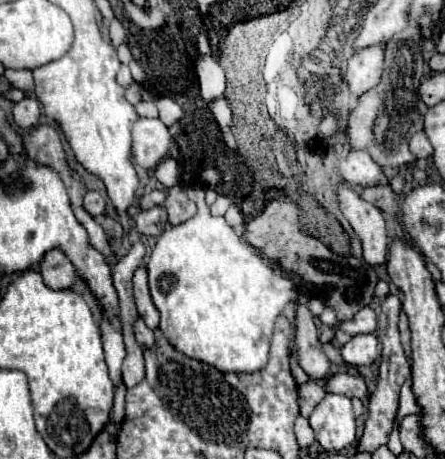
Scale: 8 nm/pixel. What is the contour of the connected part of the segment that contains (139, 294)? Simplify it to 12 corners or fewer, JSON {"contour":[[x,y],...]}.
{"contour":[[146,268],[134,272],[134,298],[148,328],[158,328],[158,310],[148,292]]}

